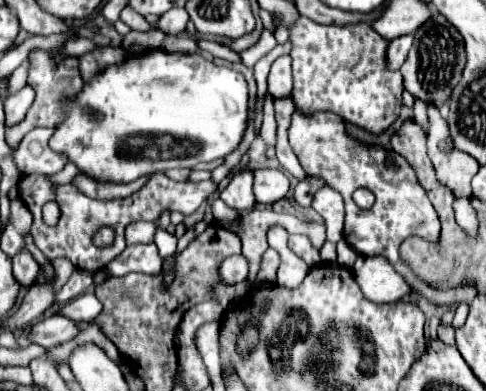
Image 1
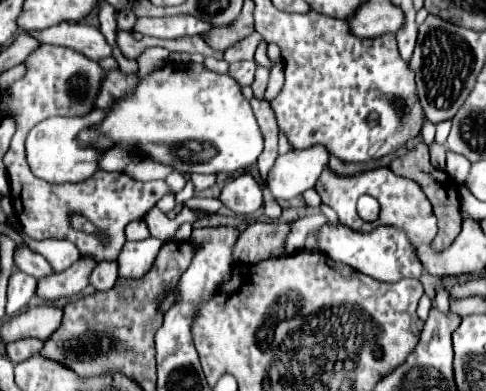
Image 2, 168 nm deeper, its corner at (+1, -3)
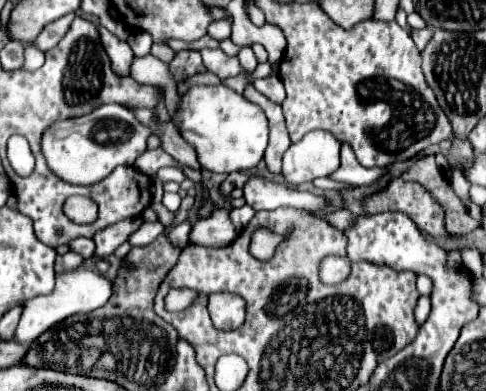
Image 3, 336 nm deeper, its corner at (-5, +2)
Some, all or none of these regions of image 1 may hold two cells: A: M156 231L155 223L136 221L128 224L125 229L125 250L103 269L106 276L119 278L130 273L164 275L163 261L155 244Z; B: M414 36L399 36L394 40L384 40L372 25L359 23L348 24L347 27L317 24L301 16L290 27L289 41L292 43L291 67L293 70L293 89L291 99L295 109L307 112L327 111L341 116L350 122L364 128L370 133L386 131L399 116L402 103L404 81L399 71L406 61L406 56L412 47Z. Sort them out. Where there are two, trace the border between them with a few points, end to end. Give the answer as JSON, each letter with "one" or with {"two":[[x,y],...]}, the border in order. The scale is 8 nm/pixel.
{"A":{"two":[[154,243],[135,243],[125,247]]},"B":{"two":[[389,41],[386,44],[384,54],[385,66],[390,70],[398,71]]}}

